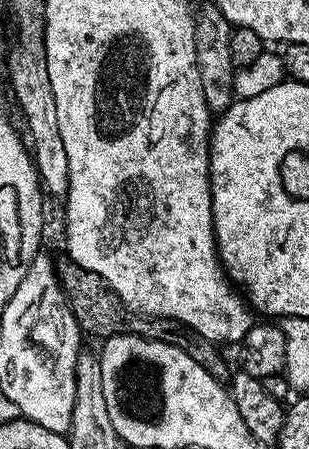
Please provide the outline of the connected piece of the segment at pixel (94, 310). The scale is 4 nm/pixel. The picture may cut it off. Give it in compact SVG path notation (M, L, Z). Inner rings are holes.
M68 258L58 259L57 280L61 284L61 289L65 291L67 302L71 306L71 310L75 314L78 324L81 325L82 333L89 334L94 332L100 338L108 338L118 334L132 334L142 336L148 340L168 340L176 341L178 338L177 331L179 325L175 320L163 320L160 318L146 318L138 316L135 312L130 312L128 308L122 304L103 278L99 278L99 274L91 274L87 270L83 270L83 266L79 266L74 260Z

